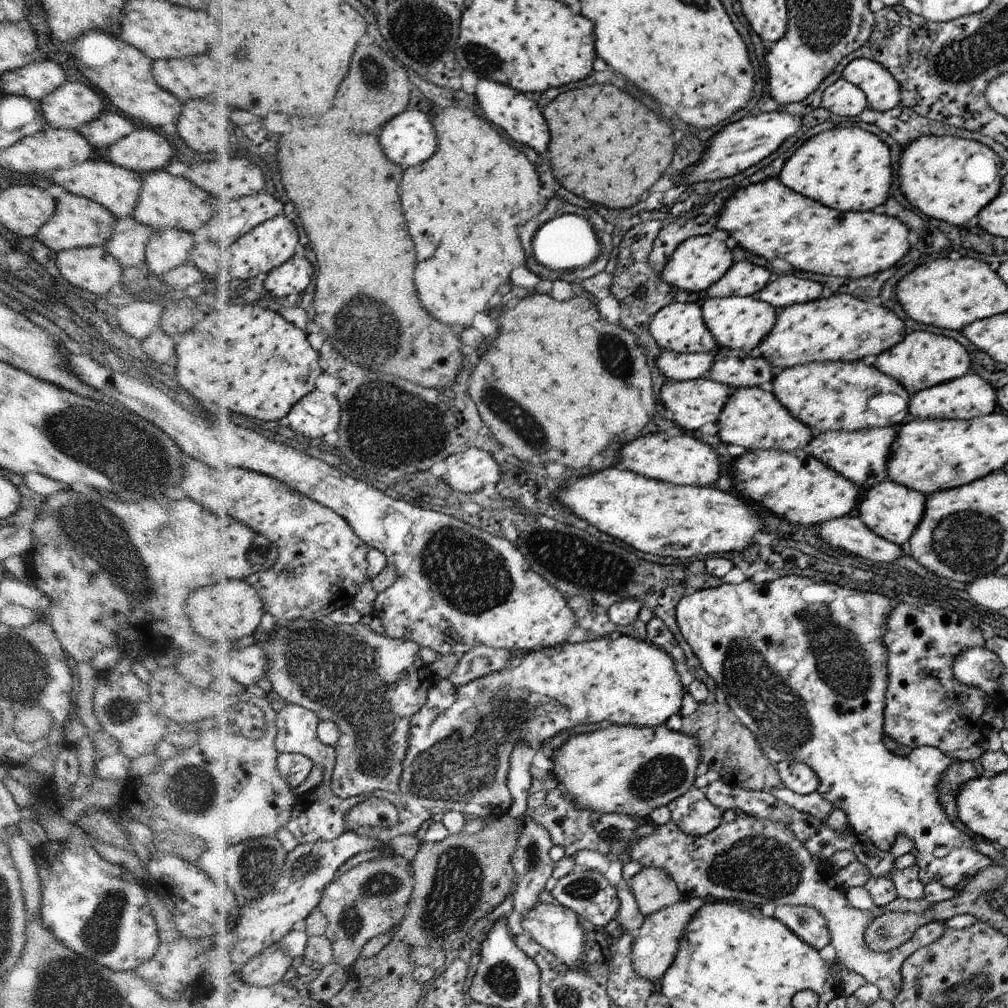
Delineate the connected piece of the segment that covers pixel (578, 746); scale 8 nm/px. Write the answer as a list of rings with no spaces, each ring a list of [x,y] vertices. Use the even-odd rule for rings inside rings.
[[[665,724],[655,727],[637,727],[630,725],[609,725],[606,728],[598,728],[592,732],[572,735],[568,738],[567,742],[563,743],[553,754],[553,760],[547,768],[553,773],[557,786],[580,808],[596,811],[600,814],[606,813],[624,813],[628,816],[638,818],[640,821],[648,820],[649,814],[658,807],[666,807],[668,803],[672,803],[679,796],[685,794],[686,790],[692,787],[692,780],[694,780],[694,772],[698,766],[698,746],[696,746],[696,737],[690,737],[689,734],[672,731],[666,728]],[[678,758],[680,758],[680,766],[682,766],[682,774],[684,778],[680,780],[690,780],[690,782],[678,782]]]

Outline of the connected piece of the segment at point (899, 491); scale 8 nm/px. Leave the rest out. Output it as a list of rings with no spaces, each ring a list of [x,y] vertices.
[[[887,478],[884,482],[877,484],[876,487],[863,490],[862,500],[860,500],[855,514],[858,514],[860,520],[872,532],[887,541],[904,547],[920,527],[920,522],[926,512],[927,502],[926,494],[906,488],[906,486]]]

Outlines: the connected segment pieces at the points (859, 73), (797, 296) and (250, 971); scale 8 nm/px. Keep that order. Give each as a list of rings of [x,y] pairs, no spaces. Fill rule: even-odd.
[[[859,58],[849,62],[842,71],[841,77],[858,85],[868,97],[868,111],[892,110],[900,104],[900,86],[892,74],[879,62]]]
[[[784,274],[778,280],[770,282],[764,290],[754,294],[758,299],[773,305],[777,310],[790,307],[796,303],[809,303],[819,298],[822,284]]]
[[[275,943],[261,955],[253,958],[241,972],[246,982],[261,987],[271,987],[284,980],[294,968],[294,957]]]

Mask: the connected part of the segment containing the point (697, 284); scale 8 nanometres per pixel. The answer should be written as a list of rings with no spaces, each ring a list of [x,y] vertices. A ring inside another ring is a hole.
[[[698,235],[687,238],[674,249],[660,276],[664,282],[680,290],[689,293],[702,292],[721,279],[730,268],[732,268],[732,256],[726,250],[726,246],[714,240],[710,242],[710,235]]]

